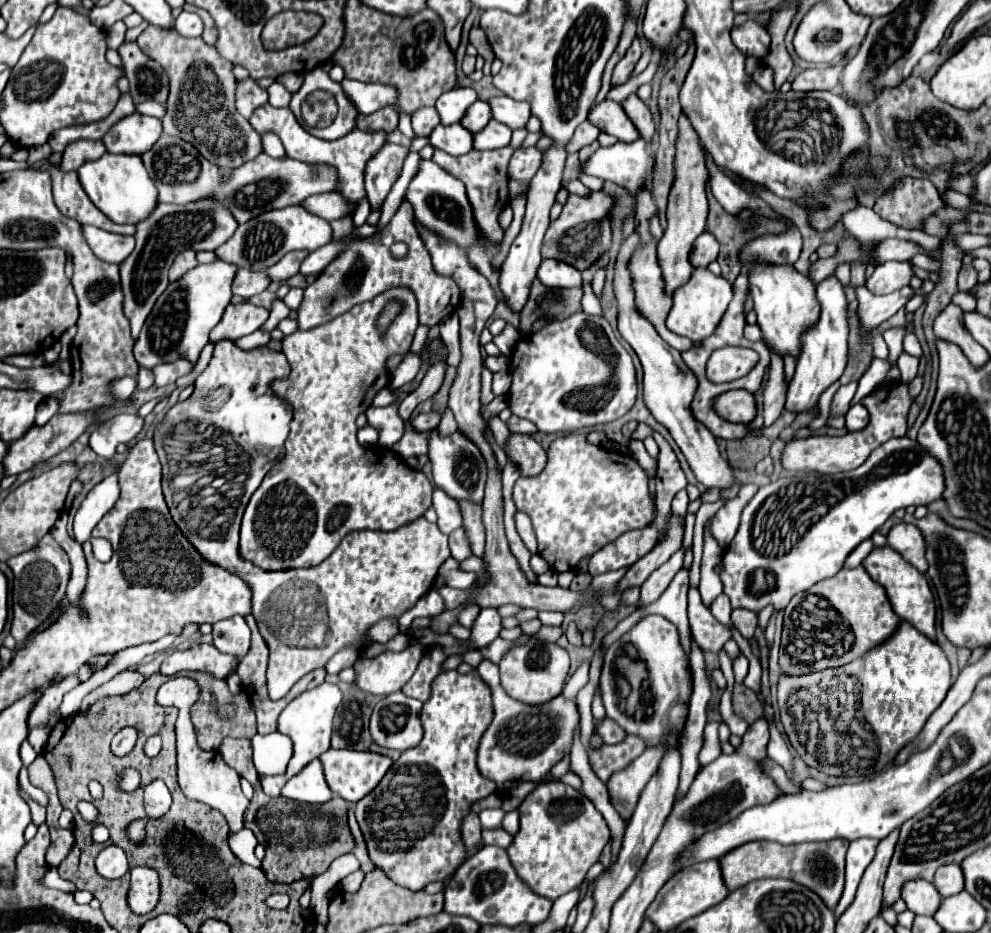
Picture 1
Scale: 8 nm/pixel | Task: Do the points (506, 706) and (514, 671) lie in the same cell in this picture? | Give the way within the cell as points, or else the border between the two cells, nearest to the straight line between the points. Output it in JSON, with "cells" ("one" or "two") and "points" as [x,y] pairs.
{"cells":"two","points":[[500,665],[499,676],[502,687],[516,701],[533,706],[542,706],[550,701],[550,699],[554,699],[555,696],[562,693]]}

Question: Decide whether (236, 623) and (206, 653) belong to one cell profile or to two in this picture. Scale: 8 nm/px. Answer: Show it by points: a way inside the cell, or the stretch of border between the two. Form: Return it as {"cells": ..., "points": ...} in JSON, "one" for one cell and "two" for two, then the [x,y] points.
{"cells":"two","points":[[212,642],[222,653],[232,654],[239,661]]}

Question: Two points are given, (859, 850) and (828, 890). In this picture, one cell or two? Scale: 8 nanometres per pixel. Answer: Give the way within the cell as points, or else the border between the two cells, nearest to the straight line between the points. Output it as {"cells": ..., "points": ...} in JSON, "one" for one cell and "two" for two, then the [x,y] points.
{"cells":"two","points":[[834,910],[843,893],[845,858],[849,849],[849,842]]}

